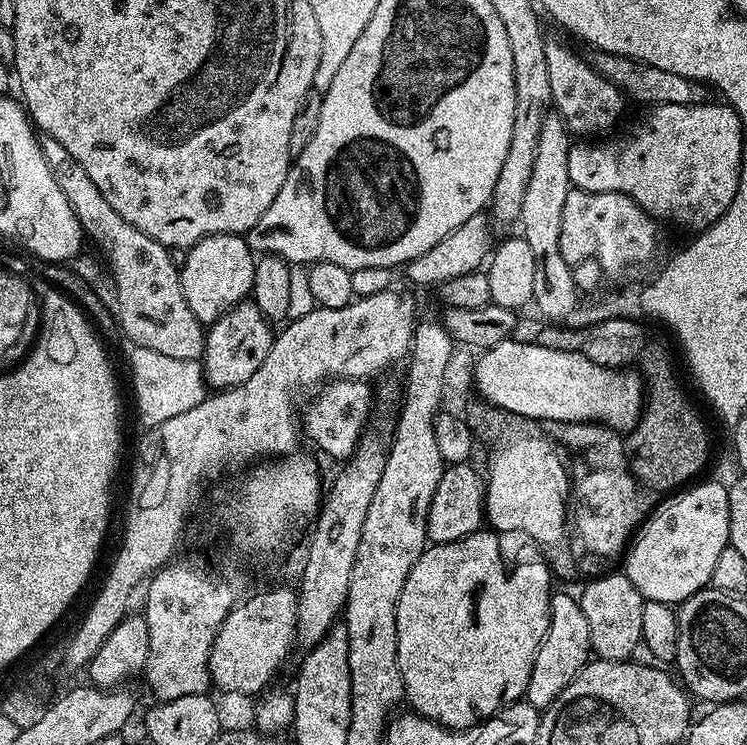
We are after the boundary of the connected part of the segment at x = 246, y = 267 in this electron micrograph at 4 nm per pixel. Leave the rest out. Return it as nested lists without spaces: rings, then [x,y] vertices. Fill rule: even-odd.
[[[214,234],[207,236],[187,249],[183,256],[184,264],[182,260],[179,265],[182,294],[186,294],[186,302],[190,306],[190,310],[194,310],[194,318],[198,318],[200,324],[205,326],[212,324],[219,316],[226,314],[226,310],[230,310],[241,300],[249,299],[257,257],[243,235]]]

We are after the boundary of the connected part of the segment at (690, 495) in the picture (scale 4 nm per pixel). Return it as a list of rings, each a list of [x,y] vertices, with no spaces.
[[[716,480],[700,483],[693,483],[661,499],[651,515],[639,525],[627,549],[626,575],[645,600],[679,606],[686,598],[711,585],[716,559],[724,548],[729,547],[727,487]]]

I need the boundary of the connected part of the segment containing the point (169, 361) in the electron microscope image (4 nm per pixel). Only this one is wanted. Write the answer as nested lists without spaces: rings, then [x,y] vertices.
[[[133,347],[131,351],[128,364],[132,367],[132,392],[136,395],[136,412],[145,429],[167,422],[177,414],[186,414],[186,410],[204,400],[206,381],[200,360],[169,358],[167,354],[158,354],[158,350],[145,348]]]

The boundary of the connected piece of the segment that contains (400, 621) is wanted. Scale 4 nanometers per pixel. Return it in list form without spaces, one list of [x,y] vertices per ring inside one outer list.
[[[481,530],[472,532],[466,538],[446,542],[445,544],[432,544],[425,547],[424,553],[414,562],[414,570],[406,578],[406,582],[400,591],[398,598],[398,610],[396,611],[396,641],[398,642],[398,666],[400,677],[404,683],[403,695],[408,696],[411,711],[417,716],[425,716],[427,720],[433,720],[435,724],[443,728],[473,728],[475,724],[483,724],[485,720],[491,720],[497,712],[506,704],[513,704],[515,700],[521,699],[528,691],[530,674],[534,670],[534,658],[540,649],[540,643],[550,622],[550,602],[554,591],[554,576],[548,564],[543,559],[528,560],[525,564],[517,566],[513,572],[504,569],[506,560],[501,555],[501,541],[496,541],[497,533],[492,530]]]

